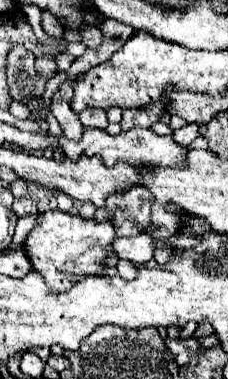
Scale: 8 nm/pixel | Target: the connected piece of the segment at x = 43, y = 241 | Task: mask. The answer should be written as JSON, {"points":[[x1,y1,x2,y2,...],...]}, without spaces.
{"points":[[49,210,37,216,37,224,27,234,27,258,31,258,31,268,43,274,47,288,55,294,69,290,79,278,91,274,103,274,103,262,113,254,111,242,115,240,115,230,111,222,97,224,95,220,83,220,79,214,71,216,61,210]]}

